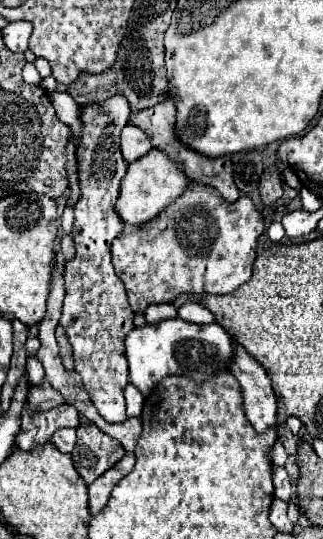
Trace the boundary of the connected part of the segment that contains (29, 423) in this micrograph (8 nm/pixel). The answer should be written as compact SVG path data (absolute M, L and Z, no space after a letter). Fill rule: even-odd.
M28 404L22 408L22 420L20 430L16 436L16 446L20 450L34 450L38 446L44 446L52 440L54 432L60 428L76 428L78 422L78 410L70 404L64 404L60 408L52 408L46 412L30 410Z

